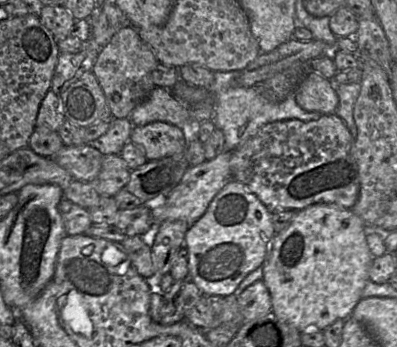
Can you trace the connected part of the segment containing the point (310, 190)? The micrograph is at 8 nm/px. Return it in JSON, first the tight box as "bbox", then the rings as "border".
{"bbox":[232,114,360,214],"border":[[[335,114],[309,122],[291,119],[268,123],[232,152],[233,180],[244,184],[272,214],[301,211],[318,203],[352,209],[360,193],[353,142],[350,130]]]}

